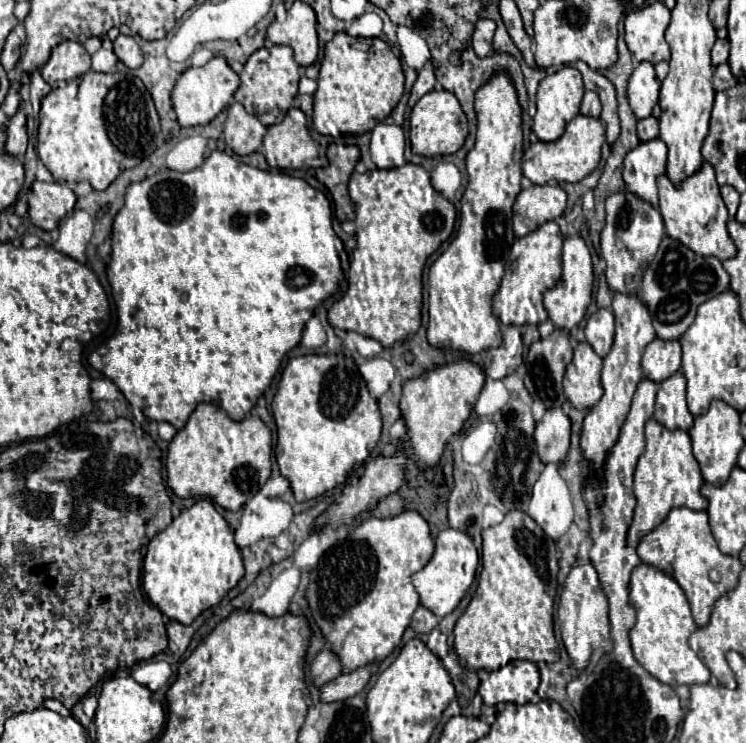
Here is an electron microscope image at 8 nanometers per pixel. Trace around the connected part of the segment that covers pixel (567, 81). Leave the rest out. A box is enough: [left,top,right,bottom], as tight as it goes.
[533,67,583,141]

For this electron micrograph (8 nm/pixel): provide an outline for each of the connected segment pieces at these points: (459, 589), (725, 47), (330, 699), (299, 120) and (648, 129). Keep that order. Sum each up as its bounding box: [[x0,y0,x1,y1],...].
[[411,527,479,617],[711,39,729,67],[321,667,369,703],[263,107,327,169],[637,115,659,141]]

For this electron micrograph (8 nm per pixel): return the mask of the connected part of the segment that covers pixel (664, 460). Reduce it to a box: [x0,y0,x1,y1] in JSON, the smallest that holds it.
[627,419,707,547]

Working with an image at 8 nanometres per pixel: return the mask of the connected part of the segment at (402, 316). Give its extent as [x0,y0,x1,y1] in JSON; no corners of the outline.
[329,163,457,347]

